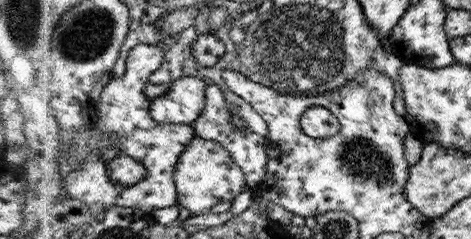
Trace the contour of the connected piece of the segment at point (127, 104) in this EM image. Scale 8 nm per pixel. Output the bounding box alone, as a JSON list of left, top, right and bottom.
[65,43,198,218]

